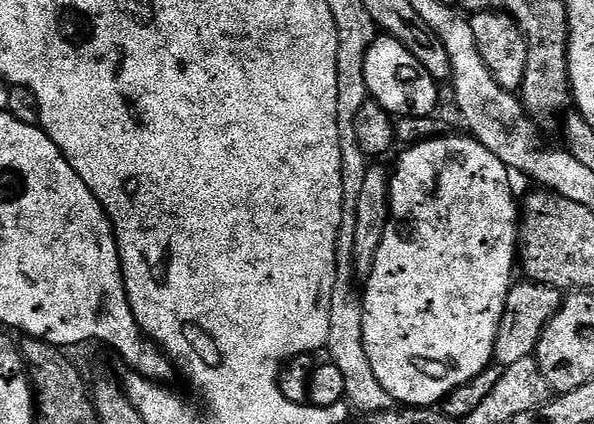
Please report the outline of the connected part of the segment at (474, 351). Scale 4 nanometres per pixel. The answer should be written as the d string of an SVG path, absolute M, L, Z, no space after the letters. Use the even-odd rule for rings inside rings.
M438 135L427 140L420 140L420 145L415 145L412 149L407 149L399 157L399 166L396 167L395 173L393 169L393 204L390 206L390 220L384 231L383 239L380 242L379 249L376 251L375 261L372 263L372 271L366 278L367 290L363 293L363 314L361 320L363 322L363 343L365 351L369 355L369 363L373 367L373 373L377 375L377 379L381 383L381 387L385 387L385 391L389 391L389 395L396 402L402 403L407 407L435 407L440 404L442 397L450 395L454 389L459 389L462 385L470 383L474 377L479 377L487 369L487 364L492 364L495 355L495 344L498 341L499 328L503 322L503 317L507 314L507 296L511 294L511 286L515 269L517 273L517 246L519 245L519 227L521 224L521 201L515 198L515 185L511 182L513 178L512 170L508 169L505 163L501 163L501 159L497 159L497 155L493 155L493 151L489 151L480 141L476 141L470 135L462 135L463 137L445 137L446 135Z

